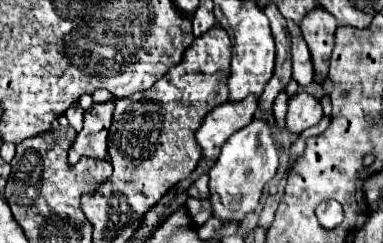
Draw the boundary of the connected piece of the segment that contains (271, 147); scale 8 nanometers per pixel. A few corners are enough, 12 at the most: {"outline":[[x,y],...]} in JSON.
{"outline":[[261,120],[235,132],[209,170],[213,216],[241,224],[277,172]]}

